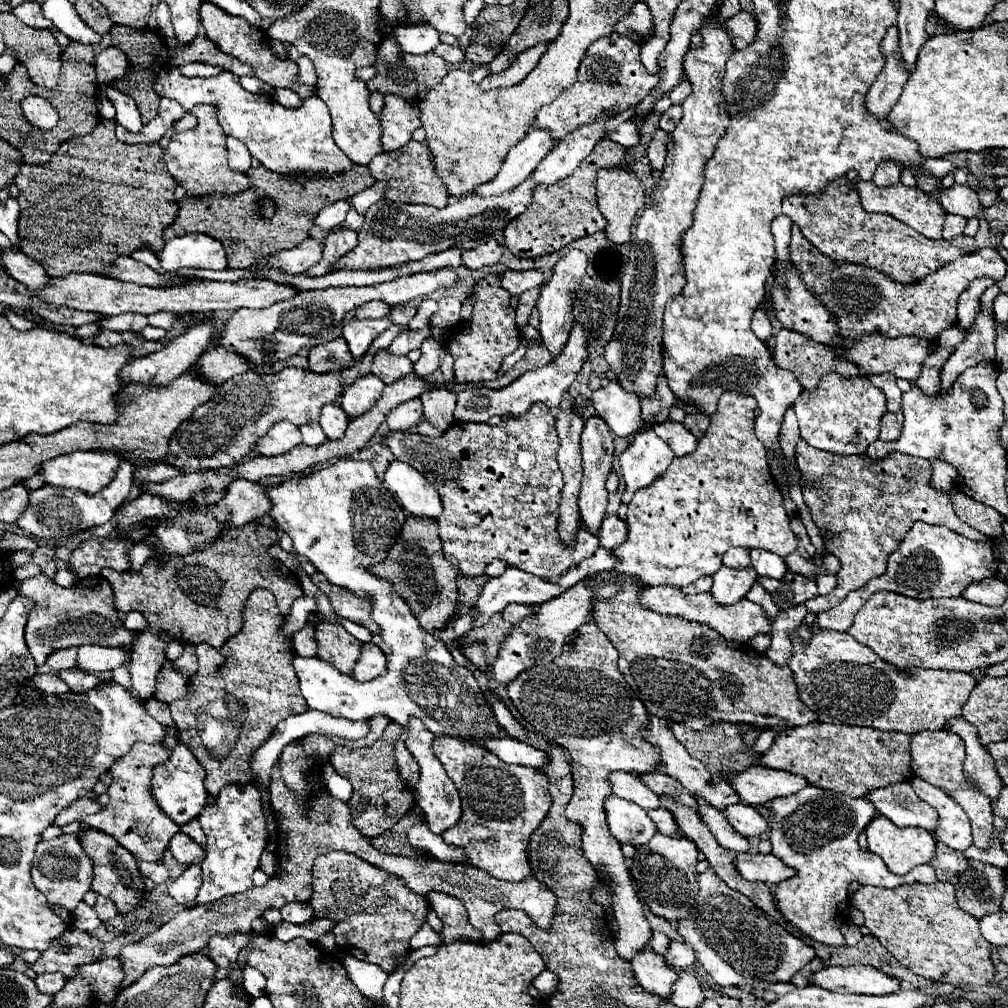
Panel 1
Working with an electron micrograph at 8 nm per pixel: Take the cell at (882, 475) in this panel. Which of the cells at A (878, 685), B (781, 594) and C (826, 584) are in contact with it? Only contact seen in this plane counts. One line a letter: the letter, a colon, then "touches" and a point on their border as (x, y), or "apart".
A: touches (790, 645)
B: touches (799, 603)
C: touches (833, 589)

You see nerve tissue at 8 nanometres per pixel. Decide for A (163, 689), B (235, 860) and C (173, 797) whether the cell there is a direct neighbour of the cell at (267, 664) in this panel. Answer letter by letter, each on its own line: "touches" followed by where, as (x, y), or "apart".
A: touches (184, 696)
B: touches (229, 784)
C: touches (198, 763)

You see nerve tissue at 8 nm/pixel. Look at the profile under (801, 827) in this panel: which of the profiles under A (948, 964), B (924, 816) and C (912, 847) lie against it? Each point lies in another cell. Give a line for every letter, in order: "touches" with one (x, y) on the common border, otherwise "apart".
A: touches (898, 886)
B: touches (871, 804)
C: touches (894, 872)

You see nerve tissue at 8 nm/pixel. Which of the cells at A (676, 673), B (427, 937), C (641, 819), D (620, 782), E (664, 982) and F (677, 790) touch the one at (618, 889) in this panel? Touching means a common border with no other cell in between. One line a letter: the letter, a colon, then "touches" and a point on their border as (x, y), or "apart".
A: touches (617, 665)
B: apart
C: touches (606, 821)
D: touches (615, 771)
E: touches (636, 952)
F: touches (649, 770)

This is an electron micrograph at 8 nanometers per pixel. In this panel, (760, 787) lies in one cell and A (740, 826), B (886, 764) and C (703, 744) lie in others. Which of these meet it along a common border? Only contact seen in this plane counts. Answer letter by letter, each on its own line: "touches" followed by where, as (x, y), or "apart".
A: touches (747, 803)
B: touches (784, 770)
C: touches (741, 771)

